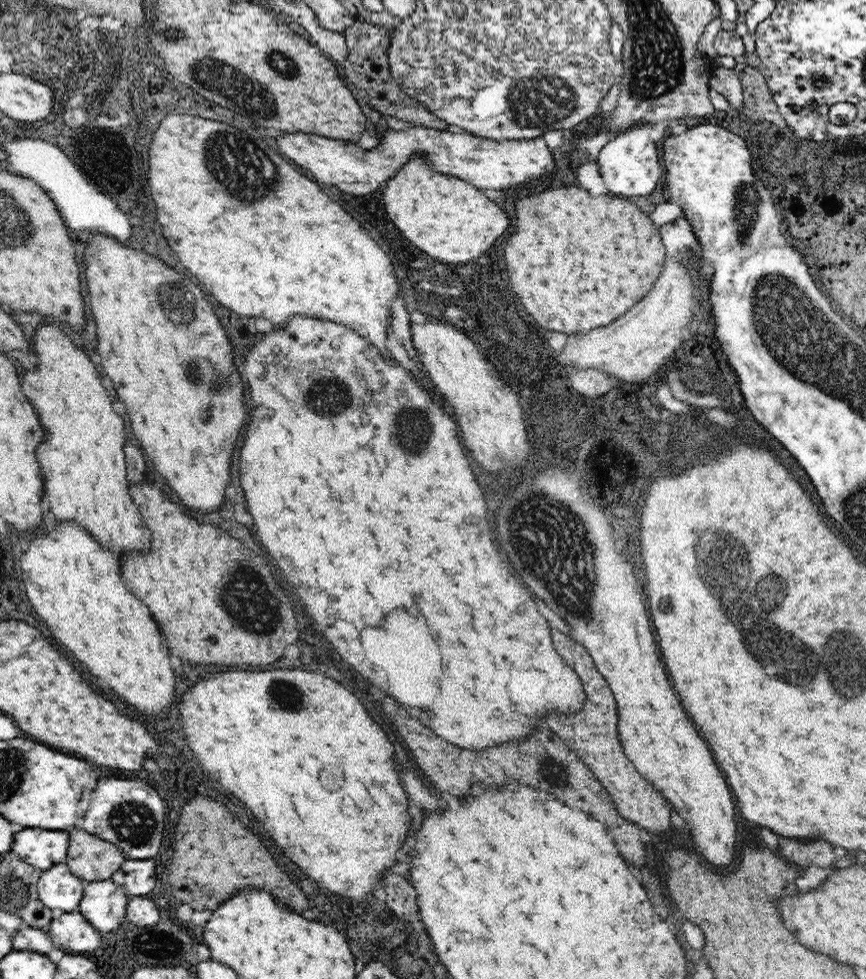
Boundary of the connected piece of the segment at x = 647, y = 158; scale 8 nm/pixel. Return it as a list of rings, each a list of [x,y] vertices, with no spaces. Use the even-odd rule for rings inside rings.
[[[652,123],[638,124],[624,133],[616,135],[614,140],[605,144],[599,152],[597,162],[600,165],[604,184],[610,193],[616,196],[648,196],[656,190],[664,169],[657,143],[650,140]]]

